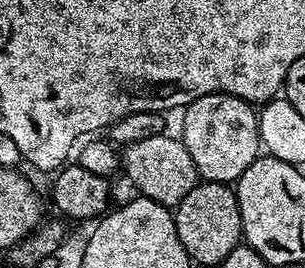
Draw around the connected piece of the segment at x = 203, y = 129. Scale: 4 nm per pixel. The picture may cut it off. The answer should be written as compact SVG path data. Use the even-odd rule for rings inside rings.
M207 94L183 107L183 114L184 127L178 131L178 134L183 139L186 150L190 152L194 166L203 181L235 184L242 176L242 172L246 172L246 168L250 168L250 164L254 164L254 160L261 157L258 114L253 103L244 102L238 96L230 96L229 94Z

